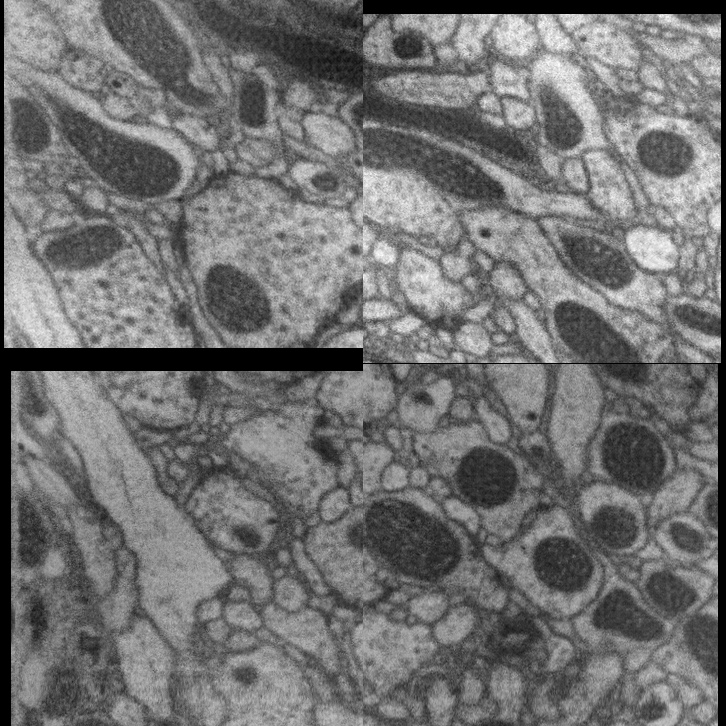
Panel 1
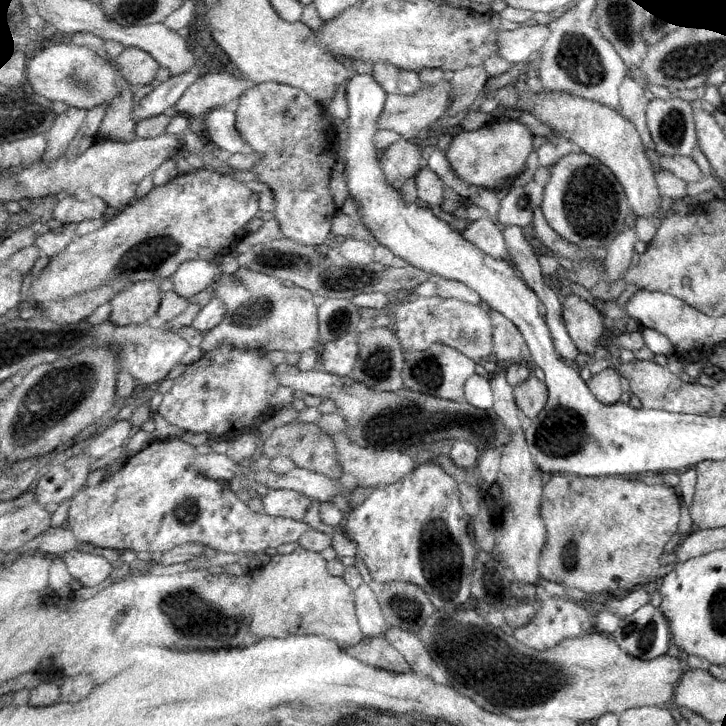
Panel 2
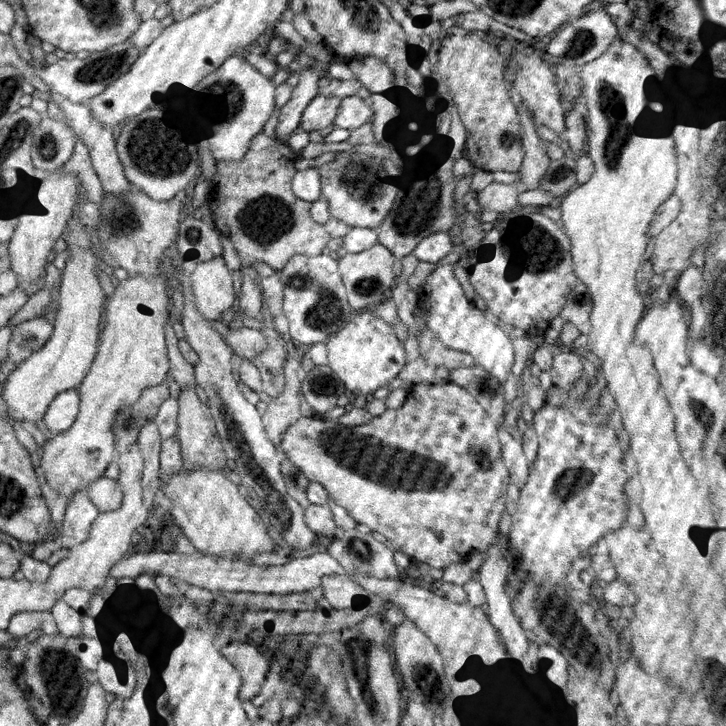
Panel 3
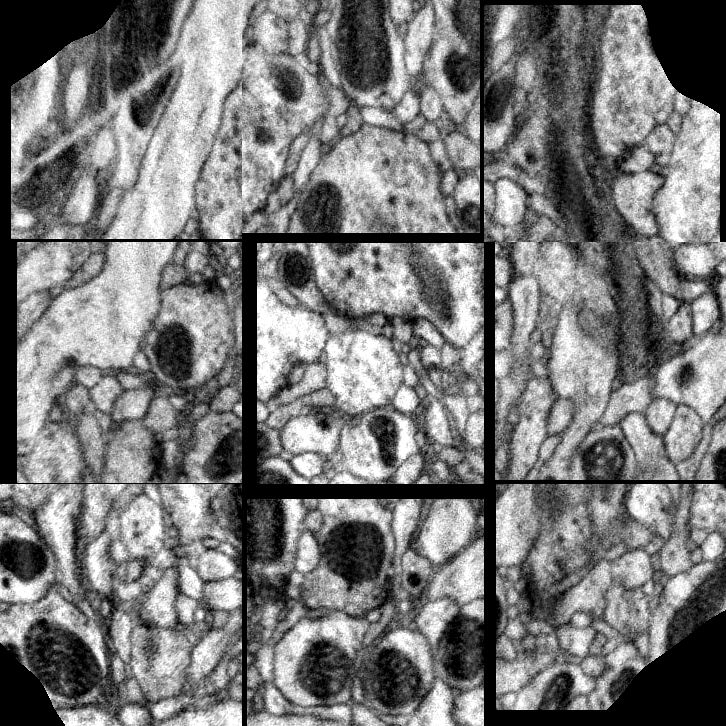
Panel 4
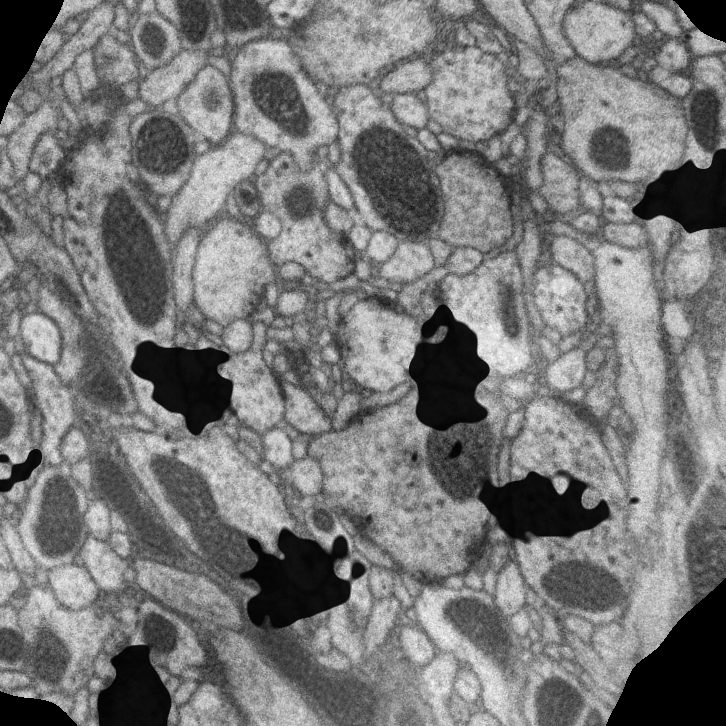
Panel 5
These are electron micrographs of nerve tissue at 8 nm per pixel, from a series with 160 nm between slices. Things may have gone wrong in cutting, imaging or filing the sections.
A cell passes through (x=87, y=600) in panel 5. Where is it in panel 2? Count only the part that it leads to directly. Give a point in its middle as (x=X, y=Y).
(x=78, y=75)

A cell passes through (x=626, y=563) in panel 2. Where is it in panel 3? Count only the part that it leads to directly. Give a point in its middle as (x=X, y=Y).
(x=473, y=65)

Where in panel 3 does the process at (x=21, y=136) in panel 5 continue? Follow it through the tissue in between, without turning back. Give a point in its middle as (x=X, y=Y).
(x=7, y=173)

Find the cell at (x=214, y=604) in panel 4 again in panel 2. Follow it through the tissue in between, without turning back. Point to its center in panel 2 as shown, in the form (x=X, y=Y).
(x=585, y=323)

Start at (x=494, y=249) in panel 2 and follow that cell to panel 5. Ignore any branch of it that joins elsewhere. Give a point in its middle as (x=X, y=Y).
(x=231, y=268)

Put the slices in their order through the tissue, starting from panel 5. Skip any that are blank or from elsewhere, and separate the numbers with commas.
5, 1, 4, 3, 2

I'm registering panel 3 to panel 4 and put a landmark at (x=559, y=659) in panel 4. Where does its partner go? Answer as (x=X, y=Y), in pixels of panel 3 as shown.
(x=24, y=233)

